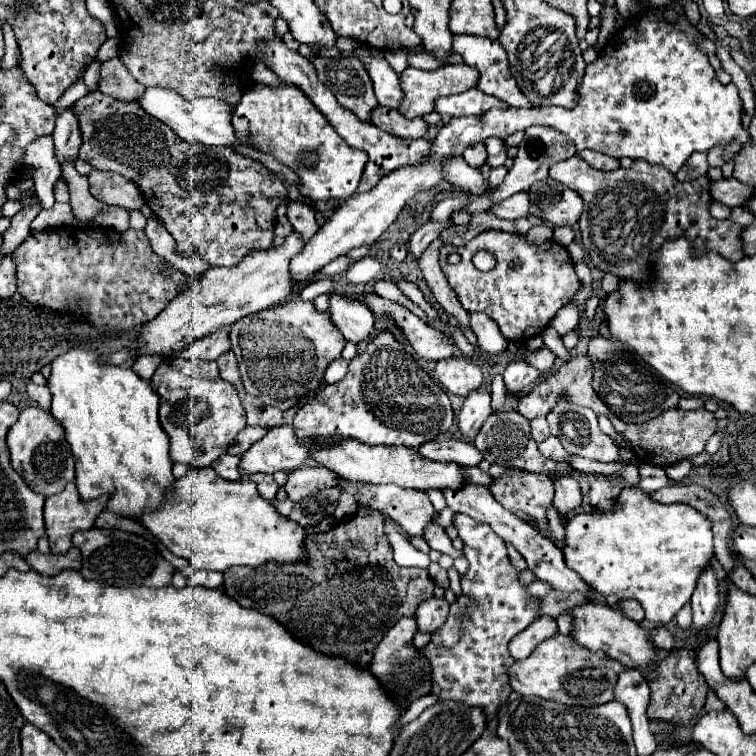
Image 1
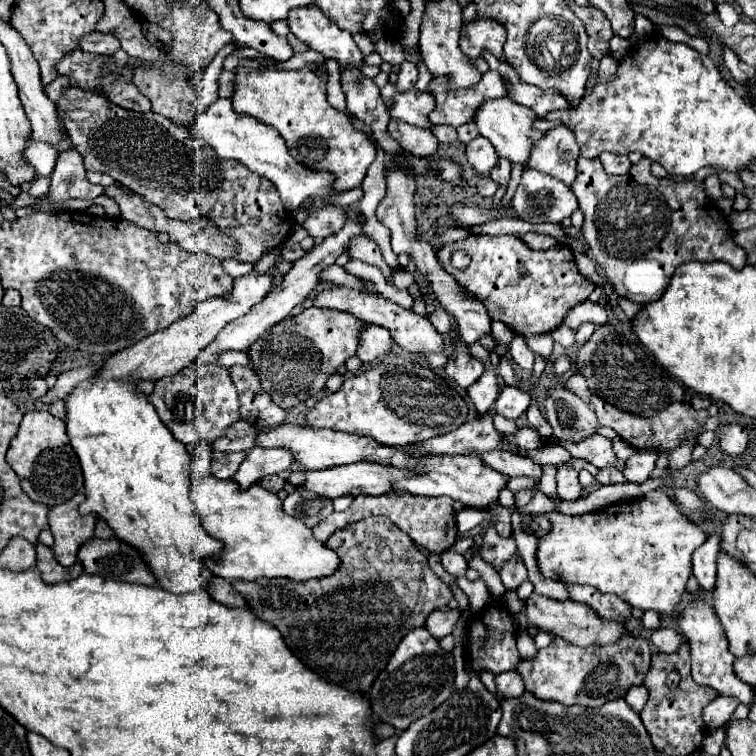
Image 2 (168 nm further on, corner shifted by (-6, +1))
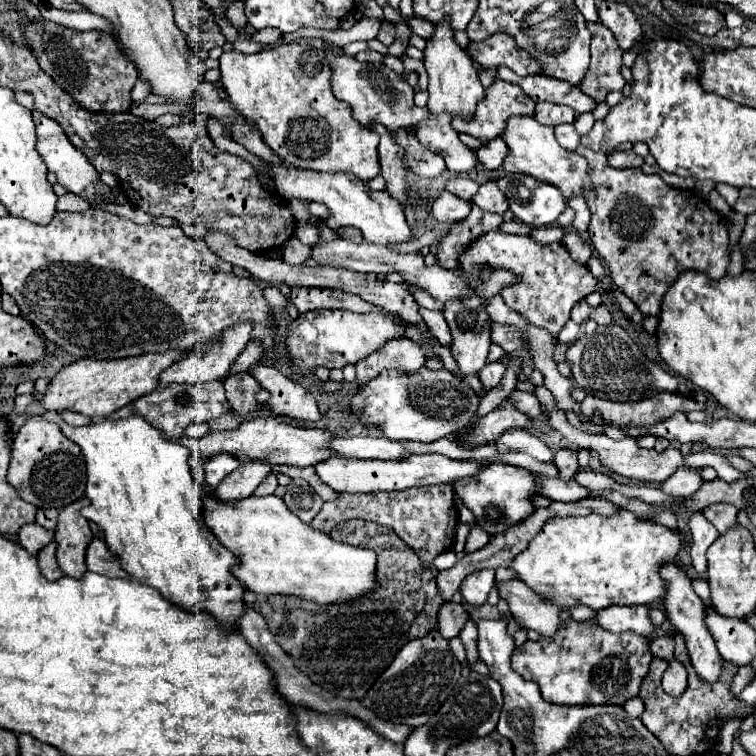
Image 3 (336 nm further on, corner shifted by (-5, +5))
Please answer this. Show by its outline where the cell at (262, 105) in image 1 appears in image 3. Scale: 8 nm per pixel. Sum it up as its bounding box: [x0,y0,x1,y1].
[220,42,380,182]

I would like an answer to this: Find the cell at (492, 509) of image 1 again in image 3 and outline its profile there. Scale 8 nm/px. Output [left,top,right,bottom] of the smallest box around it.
[594,604,654,636]

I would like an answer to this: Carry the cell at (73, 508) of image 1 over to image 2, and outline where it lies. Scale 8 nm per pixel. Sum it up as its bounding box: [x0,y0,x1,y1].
[49,494,95,566]

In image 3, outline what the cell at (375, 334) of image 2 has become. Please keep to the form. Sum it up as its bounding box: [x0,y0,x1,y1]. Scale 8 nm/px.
[356,336,424,384]

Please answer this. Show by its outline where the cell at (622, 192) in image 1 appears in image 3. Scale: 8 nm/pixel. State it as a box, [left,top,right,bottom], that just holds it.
[576,146,730,316]

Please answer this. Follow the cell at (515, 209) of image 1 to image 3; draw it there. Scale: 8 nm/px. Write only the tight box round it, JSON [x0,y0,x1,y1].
[432,190,470,224]

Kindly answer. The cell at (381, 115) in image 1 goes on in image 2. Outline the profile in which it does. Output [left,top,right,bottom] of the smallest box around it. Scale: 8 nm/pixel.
[389,118,439,158]

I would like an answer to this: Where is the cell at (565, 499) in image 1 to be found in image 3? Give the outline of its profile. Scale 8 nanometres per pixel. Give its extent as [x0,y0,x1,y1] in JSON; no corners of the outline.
[554,448,578,480]

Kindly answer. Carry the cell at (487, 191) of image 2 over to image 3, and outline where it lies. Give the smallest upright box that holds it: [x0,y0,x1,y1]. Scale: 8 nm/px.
[446,176,480,200]

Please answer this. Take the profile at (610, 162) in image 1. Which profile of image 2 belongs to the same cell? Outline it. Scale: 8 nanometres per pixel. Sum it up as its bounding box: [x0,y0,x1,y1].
[599,152,631,174]

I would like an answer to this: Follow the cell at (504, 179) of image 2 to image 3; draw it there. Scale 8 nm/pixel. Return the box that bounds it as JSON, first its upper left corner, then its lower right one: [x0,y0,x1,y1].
[474,176,508,214]

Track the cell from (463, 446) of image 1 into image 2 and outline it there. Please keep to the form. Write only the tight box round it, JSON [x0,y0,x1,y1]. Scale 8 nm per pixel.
[479,450,541,480]

